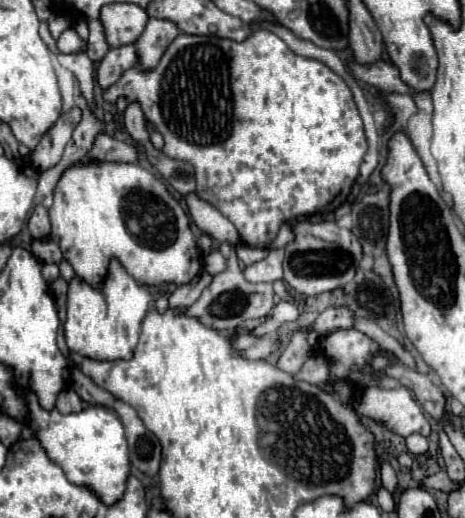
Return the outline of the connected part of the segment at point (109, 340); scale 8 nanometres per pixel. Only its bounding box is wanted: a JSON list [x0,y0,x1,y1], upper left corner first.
[63,260,159,360]

